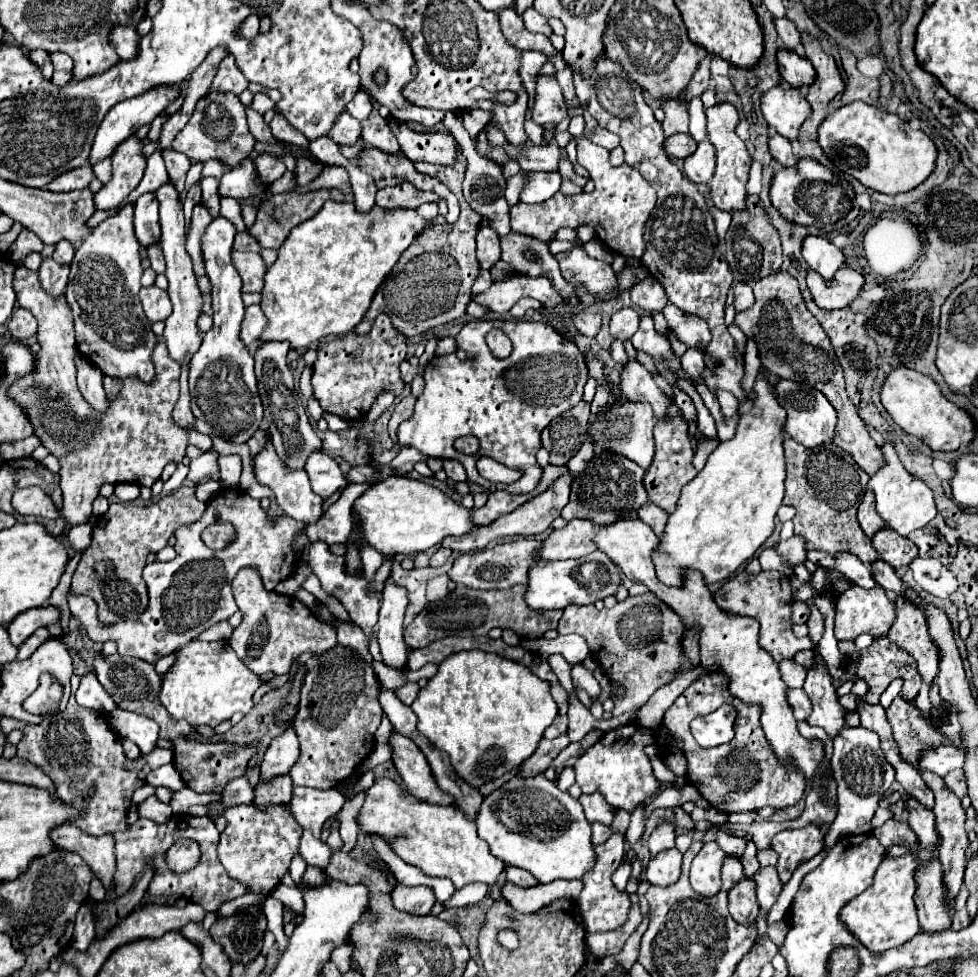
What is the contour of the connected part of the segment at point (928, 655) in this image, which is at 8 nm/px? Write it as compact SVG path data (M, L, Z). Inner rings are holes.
M896 596L894 606L896 620L888 632L888 638L894 640L900 648L906 648L906 652L910 652L910 656L918 662L918 672L924 684L930 686L938 672L940 656L938 646L928 634L926 612L922 606L914 604L910 598L904 596Z

